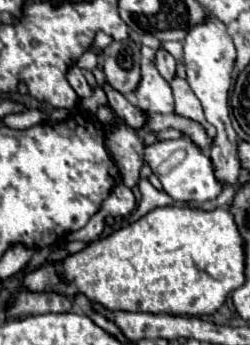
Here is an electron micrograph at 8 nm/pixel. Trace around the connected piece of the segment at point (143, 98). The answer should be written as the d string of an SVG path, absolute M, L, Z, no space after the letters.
M141 47L141 81L133 91L135 105L141 111L153 113L173 113L173 93L171 85L159 75L155 67L155 51Z

